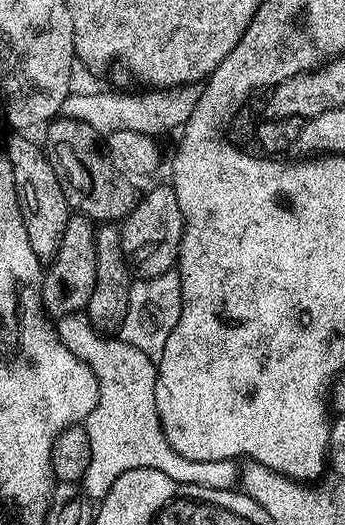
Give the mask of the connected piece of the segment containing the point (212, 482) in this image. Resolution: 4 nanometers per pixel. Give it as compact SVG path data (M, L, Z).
M85 312L59 318L56 323L58 338L76 359L80 359L96 375L98 380L98 402L85 419L85 427L88 431L88 443L92 447L92 459L88 463L88 471L82 476L81 486L87 497L101 499L108 495L112 483L124 471L132 471L136 467L148 467L152 471L164 471L168 479L185 485L196 487L208 487L209 489L234 489L240 481L240 465L237 460L232 461L197 461L196 459L184 459L180 451L168 443L168 439L162 430L162 420L156 411L156 379L158 367L155 358L144 355L136 347L122 341L121 336L107 335L105 332L95 329Z

